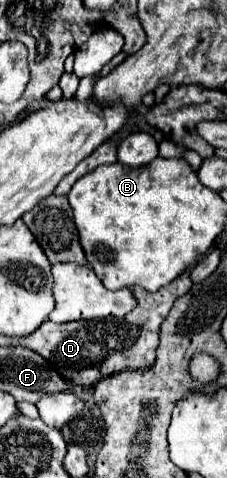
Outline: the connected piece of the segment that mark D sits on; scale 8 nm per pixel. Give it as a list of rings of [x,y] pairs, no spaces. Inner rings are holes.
[[[183,273],[175,283],[151,293],[143,287],[133,287],[137,297],[137,307],[125,317],[107,317],[93,321],[71,321],[71,323],[53,323],[45,321],[35,333],[17,339],[17,345],[23,345],[47,361],[51,361],[63,377],[71,379],[75,385],[93,387],[101,377],[113,375],[123,369],[147,369],[155,361],[155,347],[159,345],[157,333],[159,325],[167,317],[175,299],[185,295],[193,287],[189,273]]]

